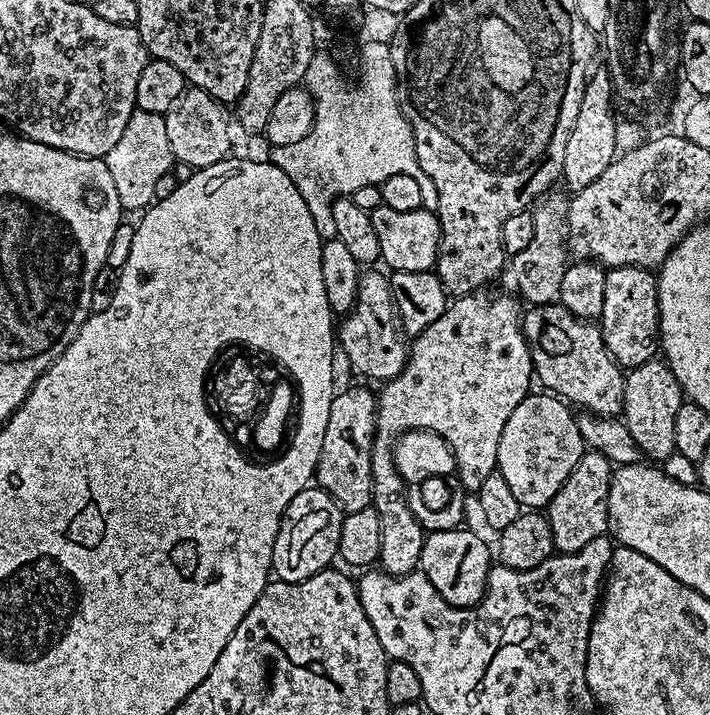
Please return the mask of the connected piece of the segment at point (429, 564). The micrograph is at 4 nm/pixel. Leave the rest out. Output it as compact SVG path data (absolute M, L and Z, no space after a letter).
M451 528L441 532L427 533L420 554L419 571L424 572L426 578L430 578L434 590L438 590L441 598L448 604L452 604L455 608L470 608L483 598L484 583L488 580L488 570L490 567L490 561L488 561L488 552L490 556L489 545L487 548L482 537L475 536L472 532L464 531L460 528Z

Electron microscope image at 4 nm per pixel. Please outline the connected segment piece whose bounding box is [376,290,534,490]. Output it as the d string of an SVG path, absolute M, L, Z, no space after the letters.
M477 290L470 292L466 296L457 296L445 308L442 315L434 322L430 322L428 326L421 332L415 333L413 342L406 352L404 367L383 385L384 389L379 389L378 403L376 405L376 431L379 435L387 438L395 438L402 432L411 432L419 430L421 432L436 432L450 446L450 450L454 456L456 463L455 475L460 476L458 480L459 487L465 490L475 490L482 486L482 482L497 471L496 459L498 458L498 442L502 438L502 430L506 426L506 422L510 418L510 414L514 414L514 410L529 395L530 388L528 383L533 383L534 373L531 362L531 354L528 352L528 344L524 338L521 328L522 304L515 295L503 296L500 292L488 292L492 290Z

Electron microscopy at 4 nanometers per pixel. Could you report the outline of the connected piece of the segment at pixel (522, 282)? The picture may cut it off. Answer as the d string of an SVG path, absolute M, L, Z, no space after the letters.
M552 196L549 200L546 199L541 199L531 209L533 238L530 244L520 253L513 255L506 264L506 276L508 272L513 286L516 287L515 295L528 306L555 304L559 301L562 274L566 267L566 259L564 260L564 256L566 257L565 224L568 206L565 197Z

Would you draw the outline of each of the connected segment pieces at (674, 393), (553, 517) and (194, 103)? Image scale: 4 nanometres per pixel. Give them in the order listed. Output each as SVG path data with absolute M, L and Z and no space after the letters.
M653 358L642 362L642 366L627 369L624 379L624 402L622 419L630 430L630 438L649 461L663 462L675 452L674 418L678 406L686 402L678 378L668 369L663 359Z
M591 450L585 451L584 455L580 457L580 461L574 466L574 470L570 470L566 482L562 482L558 494L554 494L554 498L548 503L546 509L552 531L552 547L557 553L563 554L582 550L582 546L586 546L586 542L608 532L608 490L613 471L614 465L601 452Z
M185 87L184 92L174 98L168 112L163 113L163 118L166 122L166 138L177 165L185 164L188 170L195 170L214 166L214 162L229 155L228 147L232 144L232 132L228 129L229 109L206 90Z

